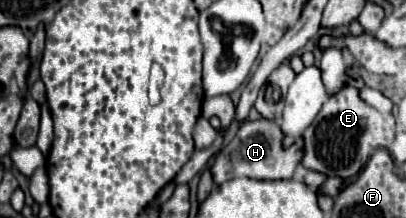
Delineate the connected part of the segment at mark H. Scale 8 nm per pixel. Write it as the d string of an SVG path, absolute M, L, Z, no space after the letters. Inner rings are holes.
M259 119L259 121L245 121L239 127L239 133L231 145L223 149L209 165L215 185L221 185L235 177L249 177L249 179L291 179L295 167L301 161L301 147L293 145L289 149L281 147L281 129L275 121Z

